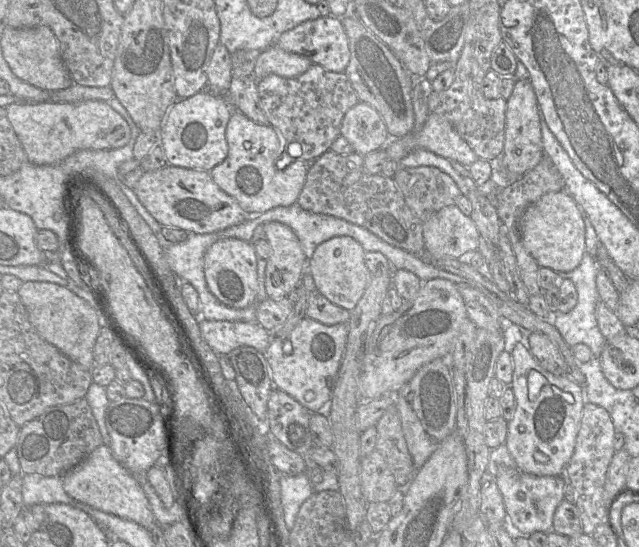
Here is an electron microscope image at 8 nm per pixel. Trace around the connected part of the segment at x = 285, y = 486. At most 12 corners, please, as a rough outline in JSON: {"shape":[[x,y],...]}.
{"shape":[[307,471],[280,475],[286,526],[291,531],[303,502],[313,493]]}

